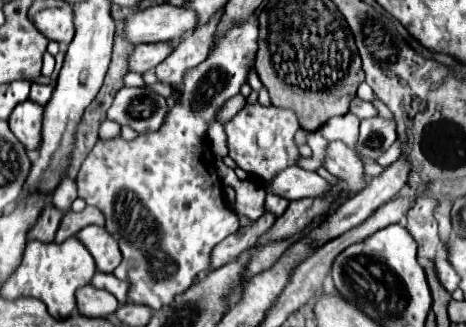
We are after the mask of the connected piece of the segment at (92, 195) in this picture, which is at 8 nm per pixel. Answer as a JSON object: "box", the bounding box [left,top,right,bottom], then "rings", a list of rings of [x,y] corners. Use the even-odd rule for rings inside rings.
{"box":[76,16,258,310],"rings":[[[250,16],[248,22],[234,26],[214,46],[208,58],[186,74],[182,102],[178,102],[170,110],[160,130],[152,134],[140,134],[130,142],[122,138],[98,140],[88,158],[82,162],[82,168],[76,178],[78,196],[84,198],[86,204],[96,206],[104,214],[106,230],[120,244],[124,258],[112,274],[118,280],[130,284],[126,304],[142,304],[148,306],[150,310],[160,310],[172,304],[176,294],[184,294],[194,284],[198,272],[208,270],[212,248],[240,228],[238,214],[228,206],[228,202],[222,196],[222,182],[216,174],[216,168],[206,162],[204,146],[208,122],[214,120],[214,112],[228,98],[238,94],[240,86],[246,82],[248,66],[256,56],[256,40],[258,20],[256,16]]]}

